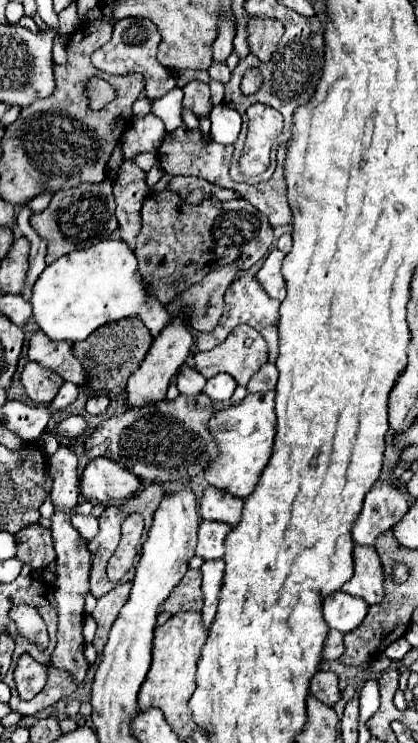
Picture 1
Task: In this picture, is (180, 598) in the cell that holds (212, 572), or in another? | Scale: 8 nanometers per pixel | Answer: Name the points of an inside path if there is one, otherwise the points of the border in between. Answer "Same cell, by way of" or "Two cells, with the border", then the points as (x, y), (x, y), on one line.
Two cells, with the border (200, 569), (202, 573), (202, 592), (204, 597), (204, 607), (201, 612)

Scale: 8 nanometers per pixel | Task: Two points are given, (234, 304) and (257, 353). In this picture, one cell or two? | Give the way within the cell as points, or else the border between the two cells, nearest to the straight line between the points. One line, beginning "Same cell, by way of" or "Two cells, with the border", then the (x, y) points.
Two cells, with the border (199, 351), (210, 351), (218, 347), (239, 325), (245, 324), (259, 331), (265, 338), (269, 348), (268, 362)

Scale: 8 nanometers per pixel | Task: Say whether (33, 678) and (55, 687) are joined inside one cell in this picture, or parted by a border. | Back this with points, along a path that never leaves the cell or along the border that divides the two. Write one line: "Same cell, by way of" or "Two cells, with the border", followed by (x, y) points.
Two cells, with the border (14, 668), (14, 680), (19, 697), (24, 700), (31, 700), (38, 696), (43, 687), (45, 687), (47, 669), (49, 667)

